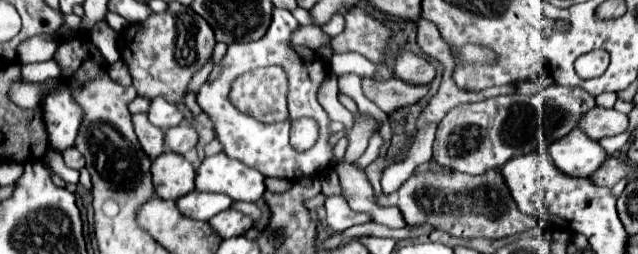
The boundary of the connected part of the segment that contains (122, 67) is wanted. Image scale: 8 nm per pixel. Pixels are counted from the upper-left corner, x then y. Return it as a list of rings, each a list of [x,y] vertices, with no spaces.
[[[122,60],[114,62],[114,64],[108,68],[108,74],[110,74],[112,80],[116,80],[116,82],[122,84],[122,86],[130,86],[130,84],[132,84],[132,76],[130,76],[126,64],[122,64]]]

